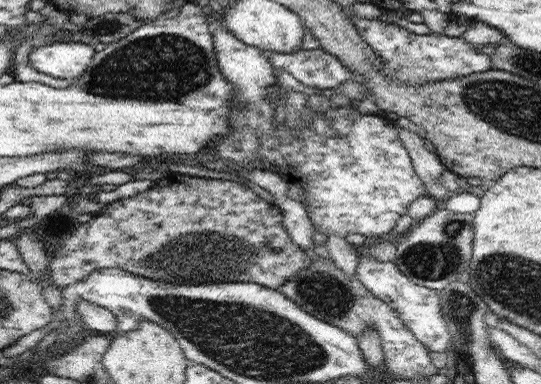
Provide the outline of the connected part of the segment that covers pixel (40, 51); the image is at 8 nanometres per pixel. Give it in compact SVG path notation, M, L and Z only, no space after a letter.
M53 43L33 48L29 52L29 65L51 77L75 80L89 67L95 49L85 43Z

